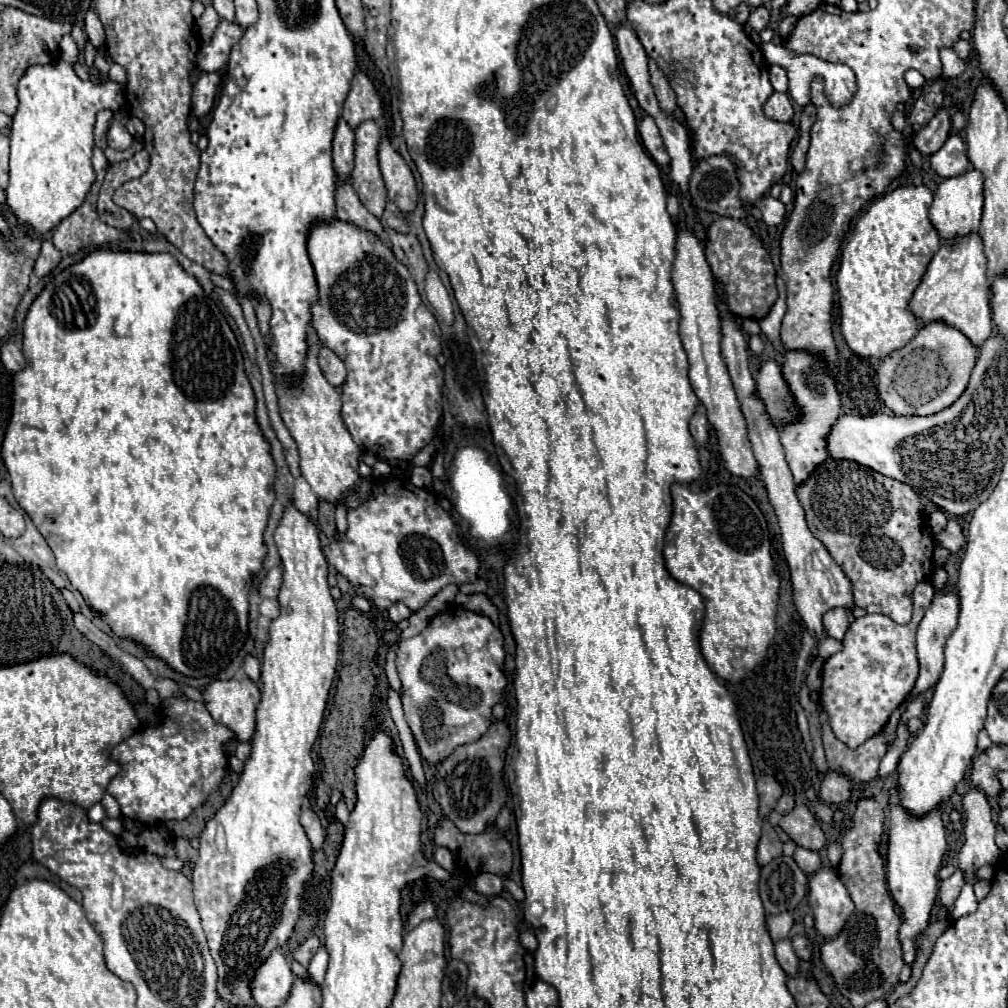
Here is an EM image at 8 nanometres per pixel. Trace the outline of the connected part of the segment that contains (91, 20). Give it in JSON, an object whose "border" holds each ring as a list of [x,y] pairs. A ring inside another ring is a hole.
{"border":[[[92,8],[86,14],[86,34],[88,34],[88,40],[96,48],[102,48],[104,46],[104,28],[102,28],[102,22],[100,22],[98,14]]]}

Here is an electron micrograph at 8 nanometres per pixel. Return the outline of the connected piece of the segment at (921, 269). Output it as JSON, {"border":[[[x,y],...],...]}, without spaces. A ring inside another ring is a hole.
{"border":[[[900,186],[880,200],[876,200],[870,210],[858,220],[852,238],[848,240],[846,248],[842,250],[840,270],[836,274],[836,286],[840,296],[840,312],[842,322],[840,330],[846,338],[846,344],[850,350],[864,358],[884,358],[892,350],[902,348],[908,344],[918,330],[924,326],[920,318],[910,310],[908,302],[916,290],[916,286],[922,280],[922,274],[926,272],[926,266],[930,264],[934,252],[940,248],[940,238],[936,228],[932,226],[928,218],[928,210],[932,204],[932,192],[928,186]]]}

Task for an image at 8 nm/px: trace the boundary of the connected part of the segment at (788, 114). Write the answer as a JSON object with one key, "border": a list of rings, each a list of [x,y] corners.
{"border":[[[774,92],[764,104],[764,114],[772,120],[778,120],[778,122],[790,122],[794,116],[790,96],[782,94],[782,92]]]}

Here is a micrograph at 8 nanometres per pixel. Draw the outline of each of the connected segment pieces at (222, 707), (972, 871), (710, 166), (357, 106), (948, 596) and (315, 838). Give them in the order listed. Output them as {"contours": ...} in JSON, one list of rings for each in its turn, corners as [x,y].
{"contours":[[[[252,680],[212,682],[204,692],[212,718],[230,728],[238,742],[250,742],[256,730],[256,706],[260,688]]],[[[972,788],[964,796],[964,814],[966,840],[958,852],[958,864],[964,872],[964,880],[976,884],[976,870],[986,864],[996,864],[1002,858],[1002,852],[994,842],[996,826],[992,822],[990,804],[982,790]]],[[[710,156],[698,162],[690,180],[694,204],[702,210],[746,220],[748,212],[738,198],[736,166],[728,156]]],[[[358,72],[352,80],[352,88],[350,94],[344,102],[344,112],[342,118],[346,120],[346,124],[356,130],[356,126],[360,126],[360,122],[366,120],[378,120],[382,116],[382,102],[370,82],[370,78],[362,72]]],[[[944,590],[944,594],[940,596],[940,592],[936,592],[932,606],[926,610],[924,618],[920,620],[918,632],[916,632],[916,648],[918,648],[918,660],[920,660],[920,674],[918,680],[912,688],[912,692],[908,694],[908,702],[916,700],[920,694],[924,694],[926,690],[934,688],[936,682],[940,680],[942,674],[942,666],[944,666],[944,642],[950,638],[952,630],[956,630],[956,622],[958,622],[958,612],[960,612],[960,602],[956,592],[948,592]]],[[[304,808],[300,822],[302,822],[302,826],[304,826],[304,830],[306,830],[306,834],[312,842],[312,848],[320,850],[322,844],[324,844],[324,828],[320,826],[320,820],[318,820],[316,812],[310,810],[310,808]]]]}

